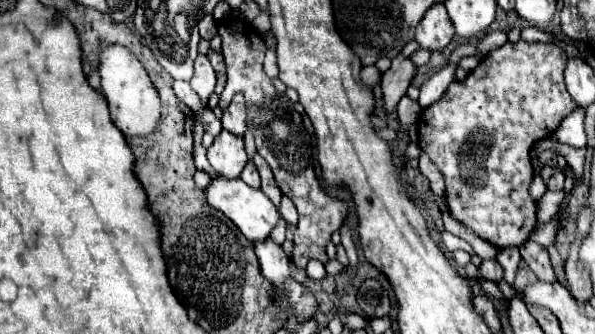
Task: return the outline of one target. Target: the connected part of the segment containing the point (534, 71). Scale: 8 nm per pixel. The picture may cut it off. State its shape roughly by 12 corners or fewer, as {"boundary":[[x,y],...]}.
{"boundary":[[506,42],[420,114],[452,218],[536,226],[530,150],[576,108],[568,56]]}

